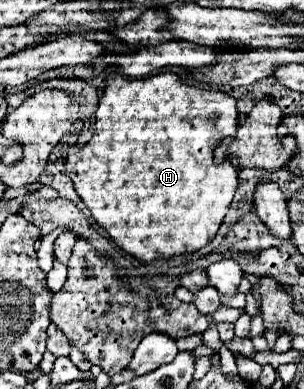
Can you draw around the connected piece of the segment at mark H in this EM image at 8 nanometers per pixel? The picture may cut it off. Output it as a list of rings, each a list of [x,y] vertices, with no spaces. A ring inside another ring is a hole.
[[[169,72],[143,80],[127,80],[123,76],[109,78],[97,106],[93,138],[85,146],[69,148],[65,172],[97,224],[105,228],[127,254],[143,264],[159,258],[193,254],[215,238],[233,202],[237,170],[229,160],[215,166],[213,150],[225,138],[235,138],[237,116],[235,100],[229,94],[183,84],[179,76]]]

